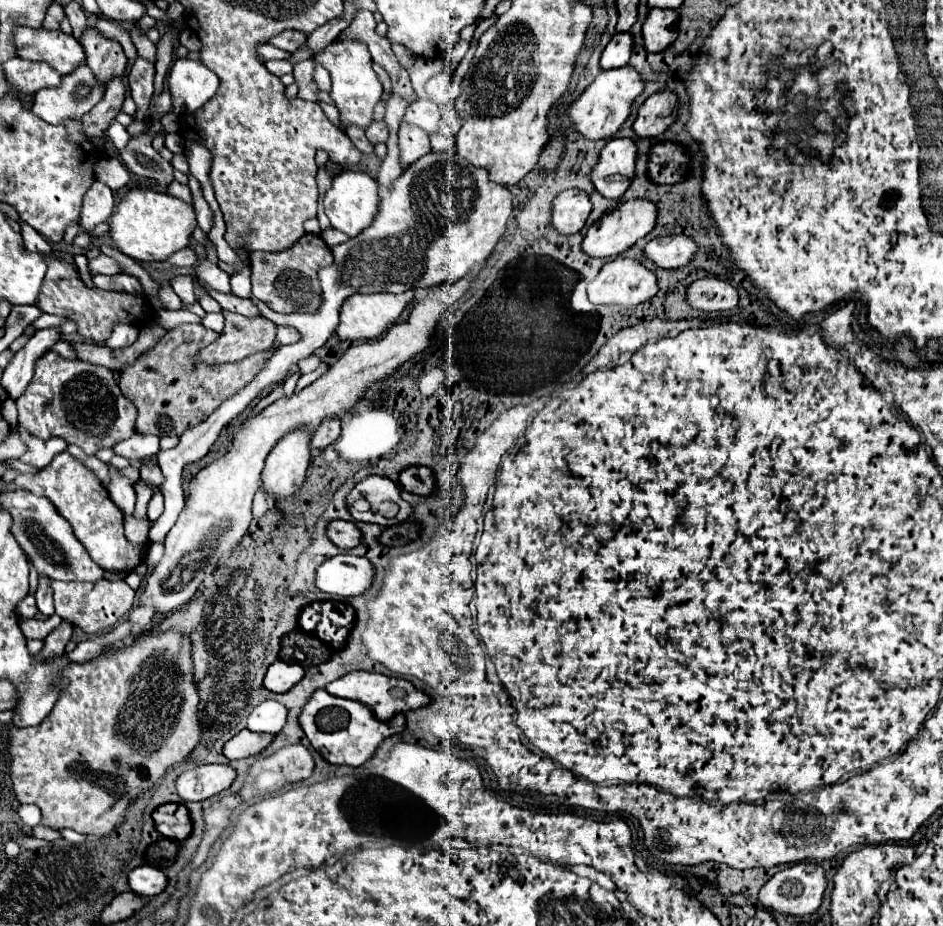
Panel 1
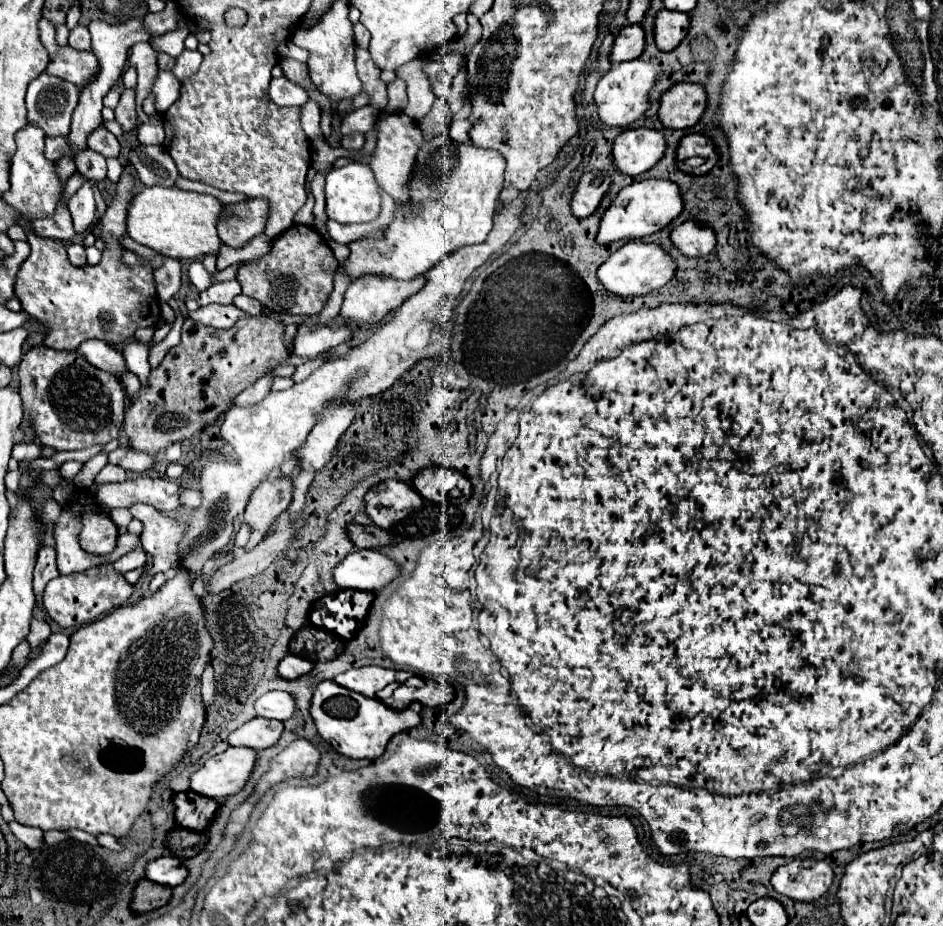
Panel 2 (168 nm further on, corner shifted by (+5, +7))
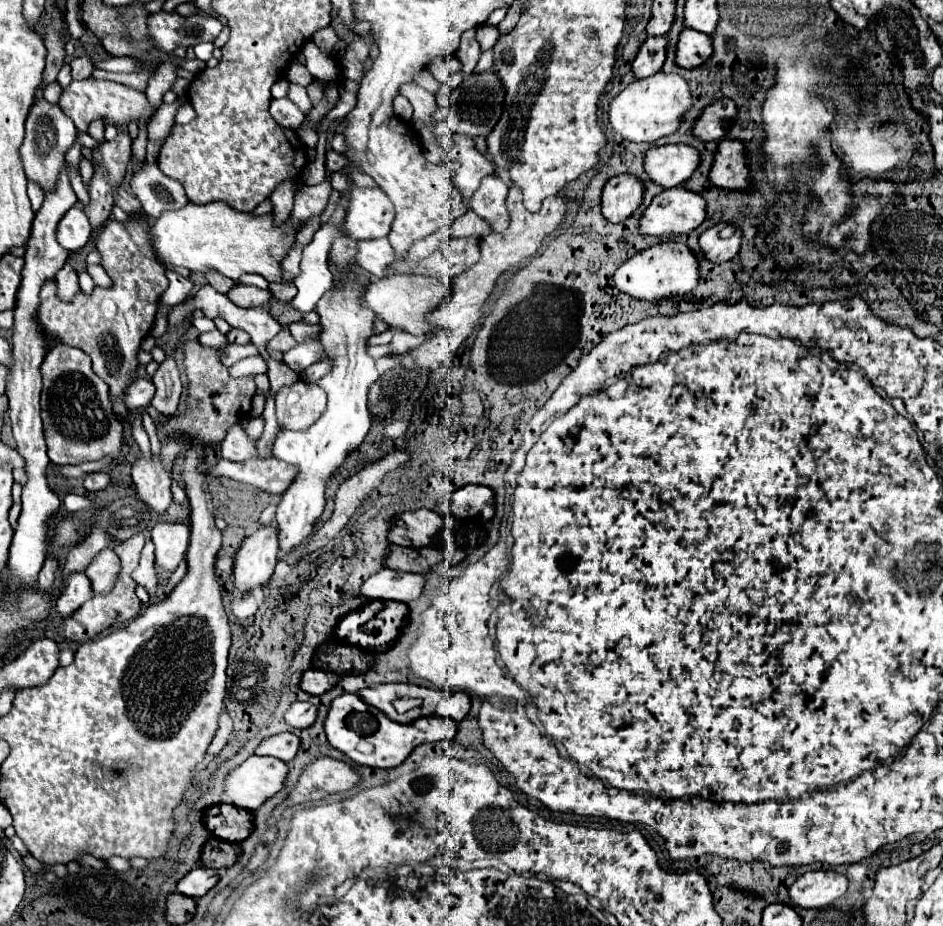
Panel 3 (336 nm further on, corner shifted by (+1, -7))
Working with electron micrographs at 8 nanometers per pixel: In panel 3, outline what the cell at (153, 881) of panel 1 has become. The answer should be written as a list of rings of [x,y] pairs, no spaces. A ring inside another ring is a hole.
[[[195,868],[191,872],[187,872],[179,882],[177,882],[177,892],[189,898],[199,898],[205,896],[209,888],[213,888],[217,884],[219,876],[215,874],[215,870],[207,870],[207,868]]]

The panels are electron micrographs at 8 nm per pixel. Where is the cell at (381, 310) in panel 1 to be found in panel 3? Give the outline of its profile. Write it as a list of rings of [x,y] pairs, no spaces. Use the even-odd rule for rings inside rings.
[[[393,274],[379,280],[373,280],[365,290],[361,302],[365,308],[373,310],[379,320],[389,328],[405,330],[413,336],[425,336],[431,328],[425,324],[425,316],[441,306],[449,298],[449,282],[441,282],[433,276],[413,276],[413,274]]]

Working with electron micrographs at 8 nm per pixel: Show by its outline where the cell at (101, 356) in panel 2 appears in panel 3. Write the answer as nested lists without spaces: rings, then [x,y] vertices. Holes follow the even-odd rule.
[[[135,378],[135,380],[125,388],[123,400],[125,400],[127,408],[131,408],[131,412],[135,412],[135,410],[145,408],[145,406],[151,402],[153,394],[155,394],[155,386],[153,386],[151,380]]]

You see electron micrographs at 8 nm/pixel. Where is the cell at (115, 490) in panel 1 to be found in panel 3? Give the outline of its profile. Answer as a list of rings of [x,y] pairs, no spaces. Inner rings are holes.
[[[157,522],[151,528],[151,540],[155,544],[155,566],[163,574],[175,572],[187,552],[189,528],[185,524]]]

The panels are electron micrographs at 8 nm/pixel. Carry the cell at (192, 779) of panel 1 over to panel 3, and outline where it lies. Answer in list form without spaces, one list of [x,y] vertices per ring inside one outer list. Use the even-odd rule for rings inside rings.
[[[249,756],[225,776],[223,796],[229,798],[229,804],[255,812],[267,798],[283,788],[285,776],[285,762],[271,756]]]

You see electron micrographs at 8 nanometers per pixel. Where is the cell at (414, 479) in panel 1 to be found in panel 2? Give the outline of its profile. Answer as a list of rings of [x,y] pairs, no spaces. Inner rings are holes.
[[[425,468],[415,476],[413,488],[431,502],[443,502],[453,490],[461,490],[463,496],[471,498],[471,482],[459,470],[447,468]]]

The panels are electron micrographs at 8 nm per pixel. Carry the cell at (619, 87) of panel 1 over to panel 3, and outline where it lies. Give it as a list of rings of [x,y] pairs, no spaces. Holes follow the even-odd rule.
[[[657,72],[649,78],[635,80],[627,84],[609,104],[609,122],[615,132],[619,132],[629,142],[657,142],[659,138],[673,134],[679,126],[683,112],[691,106],[689,86],[679,74]]]

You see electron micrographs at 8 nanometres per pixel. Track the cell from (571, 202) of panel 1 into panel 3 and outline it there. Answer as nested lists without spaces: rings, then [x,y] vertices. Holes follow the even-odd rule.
[[[629,174],[613,176],[601,192],[601,214],[607,222],[623,222],[643,198],[643,182]]]

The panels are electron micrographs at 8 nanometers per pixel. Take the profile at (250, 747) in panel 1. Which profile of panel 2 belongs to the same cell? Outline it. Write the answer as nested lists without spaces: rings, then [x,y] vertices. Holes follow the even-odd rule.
[[[253,718],[229,736],[231,746],[249,746],[249,748],[271,748],[277,744],[279,736],[283,732],[281,720],[269,720],[269,718]]]

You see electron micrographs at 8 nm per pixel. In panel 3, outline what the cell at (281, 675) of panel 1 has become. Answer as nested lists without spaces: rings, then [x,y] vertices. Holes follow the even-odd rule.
[[[305,670],[303,676],[301,676],[301,690],[307,692],[307,694],[323,694],[325,690],[329,690],[333,684],[337,682],[337,674],[331,674],[331,672],[323,672],[323,670]]]

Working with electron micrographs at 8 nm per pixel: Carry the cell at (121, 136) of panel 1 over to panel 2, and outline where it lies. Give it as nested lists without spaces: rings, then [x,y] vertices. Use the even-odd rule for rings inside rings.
[[[118,158],[107,159],[107,178],[110,180],[112,185],[116,185],[119,181],[123,166],[119,162]]]

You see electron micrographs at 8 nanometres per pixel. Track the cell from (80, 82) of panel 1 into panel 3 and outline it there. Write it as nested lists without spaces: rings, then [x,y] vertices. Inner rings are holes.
[[[45,98],[37,100],[27,116],[25,140],[21,144],[21,158],[23,158],[27,178],[39,182],[43,190],[49,192],[55,186],[55,180],[65,162],[65,152],[69,150],[69,146],[73,146],[75,136],[77,136],[77,128],[73,126],[73,120],[65,116],[59,104],[51,104]]]

